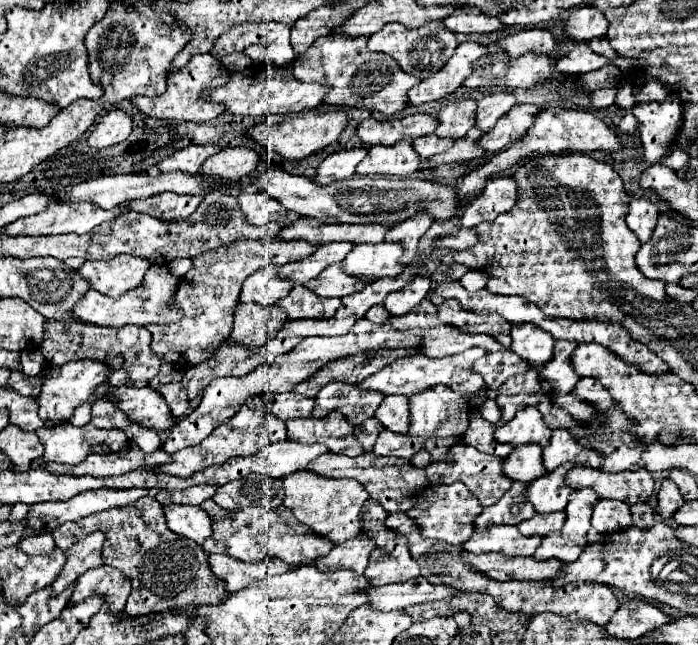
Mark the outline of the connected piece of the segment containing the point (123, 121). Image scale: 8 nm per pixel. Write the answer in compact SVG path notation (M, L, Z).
M115 108L115 110L105 112L97 120L87 142L93 148L107 148L107 146L127 140L129 134L131 134L131 116L127 116L123 110Z

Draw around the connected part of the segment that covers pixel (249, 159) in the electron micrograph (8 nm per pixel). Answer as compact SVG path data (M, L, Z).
M235 146L235 148L223 148L215 156L211 156L201 166L201 172L237 182L243 176L249 176L257 168L257 164L259 164L257 150L249 146Z

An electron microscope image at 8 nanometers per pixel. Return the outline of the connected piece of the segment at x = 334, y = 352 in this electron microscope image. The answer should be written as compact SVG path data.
M389 322L377 326L373 332L349 332L343 336L309 336L303 342L299 342L299 346L295 346L289 354L279 356L273 364L261 364L257 366L251 374L245 374L241 378L217 378L213 380L201 398L201 404L187 416L183 416L169 432L163 450L167 454L173 454L185 446L195 446L199 444L203 438L207 438L215 426L219 426L221 422L225 422L227 418L231 418L239 406L255 394L279 394L279 392L291 392L293 386L297 386L297 382L305 382L305 378L311 378L317 370L321 370L325 364L343 358L343 356L351 356L351 354L359 354L359 352L375 352L379 348L413 348L417 346L417 342L421 342L421 338L413 338L407 334L401 334L401 330L393 330L389 326Z

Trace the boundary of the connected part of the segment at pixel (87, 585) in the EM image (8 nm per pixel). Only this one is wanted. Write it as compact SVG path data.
M99 566L87 570L85 574L81 574L81 578L77 578L71 602L73 604L81 602L91 594L103 594L111 612L119 614L125 608L129 592L131 592L131 582L129 578L125 578L125 574L121 574L121 570L111 566Z

